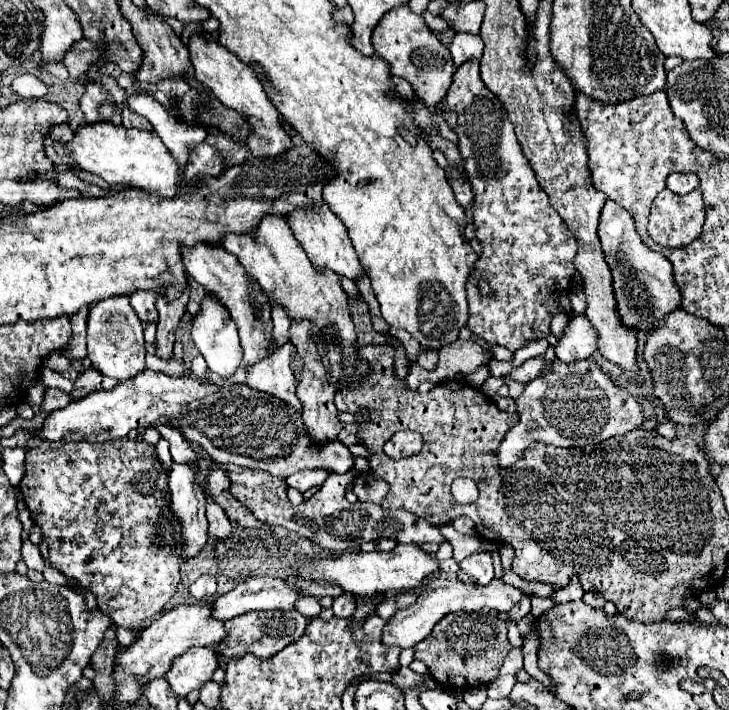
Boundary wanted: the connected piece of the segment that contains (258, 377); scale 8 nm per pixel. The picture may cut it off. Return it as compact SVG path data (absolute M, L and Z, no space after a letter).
M290 342L274 346L272 354L258 360L256 364L246 366L246 384L254 390L262 390L280 398L282 402L292 404L298 412L300 400L296 398L298 376L294 372L294 346Z

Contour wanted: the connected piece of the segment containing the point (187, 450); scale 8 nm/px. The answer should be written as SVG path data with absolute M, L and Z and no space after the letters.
M156 426L156 430L170 442L170 454L174 462L198 462L198 454L192 450L192 446L184 440L184 436L178 430L172 430L168 426Z

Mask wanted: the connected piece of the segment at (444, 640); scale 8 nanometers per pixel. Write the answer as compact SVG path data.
M448 614L432 630L432 634L414 646L414 658L428 666L430 676L448 692L464 694L472 688L484 688L498 678L504 656L512 650L506 636L506 622L496 614Z

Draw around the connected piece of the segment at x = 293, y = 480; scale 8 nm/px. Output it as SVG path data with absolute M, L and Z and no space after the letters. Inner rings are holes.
M300 470L294 476L288 476L286 484L300 490L300 492L306 492L312 486L322 486L328 476L330 476L328 470Z

